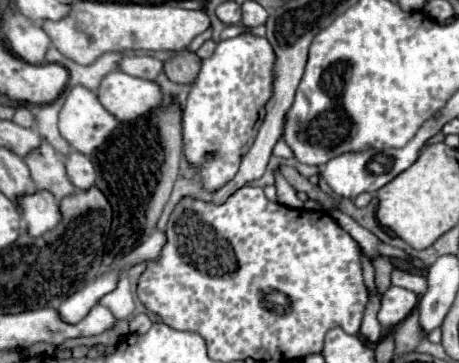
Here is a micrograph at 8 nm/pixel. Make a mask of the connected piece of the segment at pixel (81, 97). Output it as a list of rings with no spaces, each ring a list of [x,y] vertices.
[[[84,86],[70,90],[58,116],[60,134],[82,154],[92,154],[116,126],[118,120],[112,118],[112,114],[100,106],[96,94]]]

